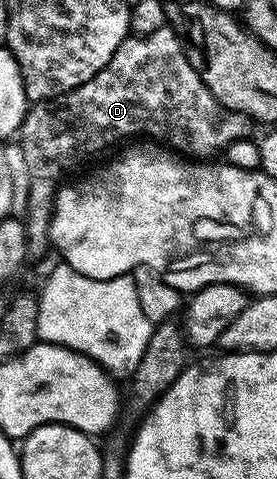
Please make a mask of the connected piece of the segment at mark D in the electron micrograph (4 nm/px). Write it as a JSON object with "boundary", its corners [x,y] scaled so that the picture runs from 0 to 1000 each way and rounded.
{"boundary":[[[603,54],[563,63],[531,75],[466,73],[455,86],[419,104],[419,113],[404,113],[404,121],[390,129],[390,138],[375,138],[375,146],[361,146],[332,163],[318,163],[318,171],[303,171],[289,180],[274,180],[256,192],[235,192],[213,200],[191,200],[184,209],[141,209],[97,232],[87,255],[72,269],[72,303],[94,324],[94,340],[116,347],[119,357],[137,357],[137,367],[152,376],[195,376],[220,363],[235,351],[267,351],[292,334],[310,334],[321,326],[339,326],[350,317],[368,317],[379,309],[397,309],[408,301],[426,301],[437,292],[455,292],[466,284],[513,284],[498,288],[538,288],[556,296],[581,296],[588,303],[610,305],[632,319],[668,322],[686,330],[744,330],[755,317],[798,319],[812,313],[841,292],[881,292],[906,282],[903,265],[910,253],[899,242],[845,234],[830,225],[816,225],[794,213],[780,213],[780,205],[751,188],[751,180],[736,180],[736,171],[722,163],[722,154],[686,134],[686,125],[671,119],[671,109],[657,100],[657,86],[646,84],[639,67],[625,56]]]}

